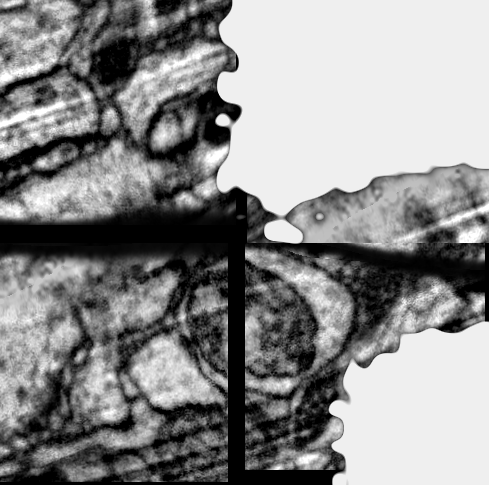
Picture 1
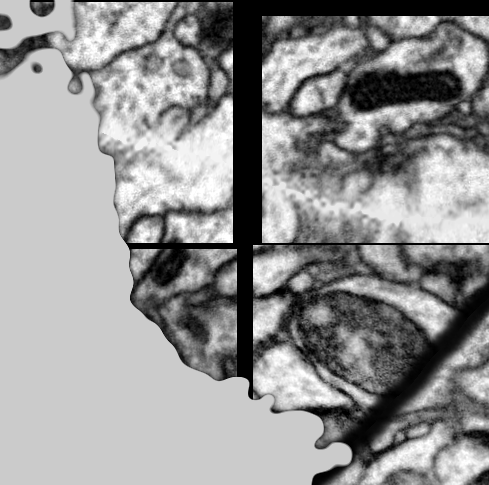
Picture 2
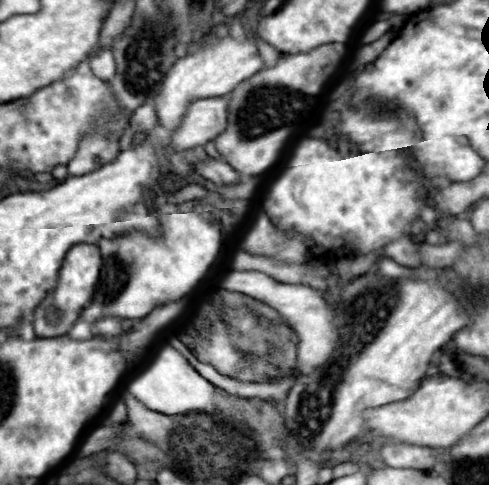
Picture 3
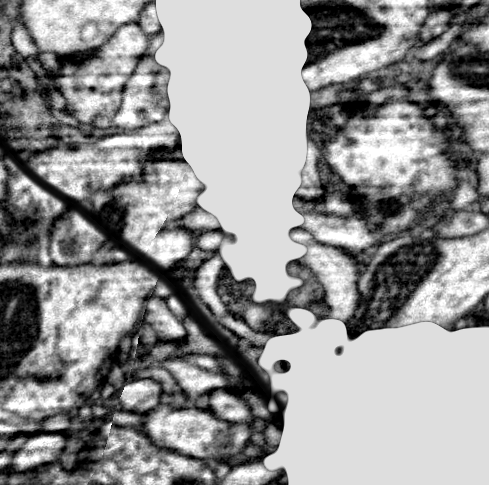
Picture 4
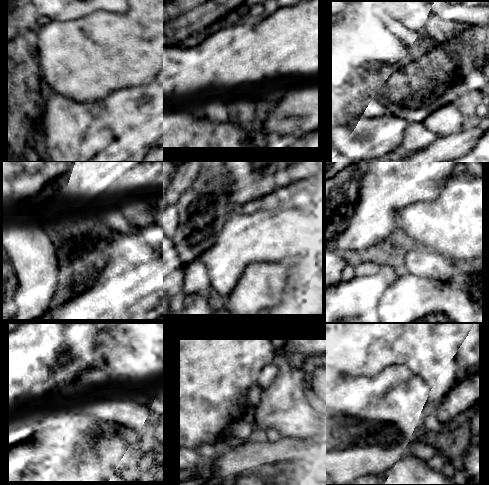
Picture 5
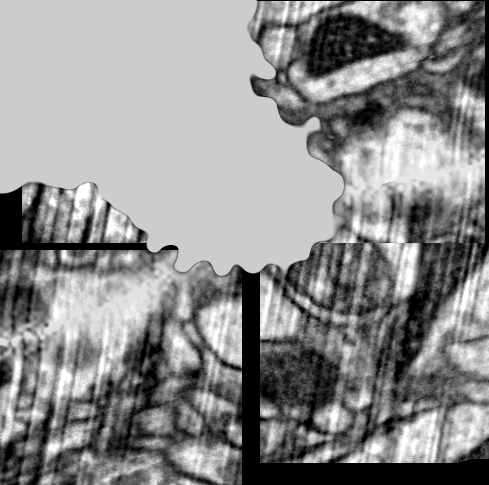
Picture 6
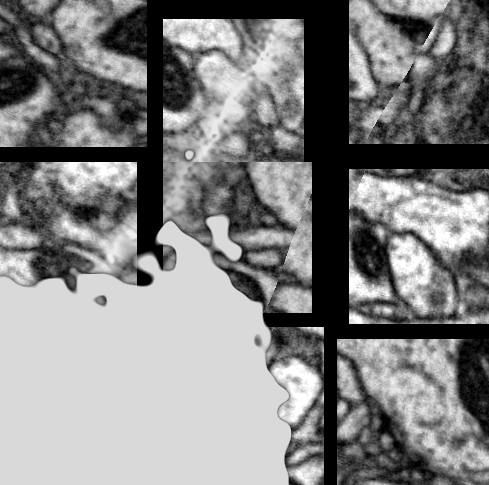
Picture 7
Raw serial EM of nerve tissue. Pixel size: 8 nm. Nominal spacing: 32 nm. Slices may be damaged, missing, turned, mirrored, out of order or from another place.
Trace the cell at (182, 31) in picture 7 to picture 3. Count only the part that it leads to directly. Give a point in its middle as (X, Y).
(214, 71)

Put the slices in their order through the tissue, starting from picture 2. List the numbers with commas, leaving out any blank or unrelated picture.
2, 1, 5, 3, 6, 4, 7

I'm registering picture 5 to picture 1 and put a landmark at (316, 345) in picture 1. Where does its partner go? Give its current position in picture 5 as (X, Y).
(23, 304)

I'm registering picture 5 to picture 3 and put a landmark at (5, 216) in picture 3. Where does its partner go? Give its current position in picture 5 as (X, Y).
(214, 49)

